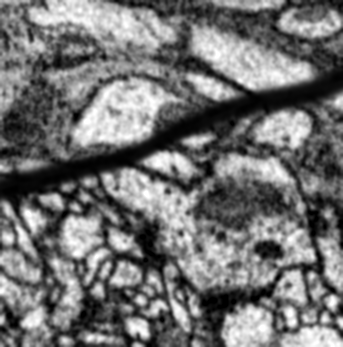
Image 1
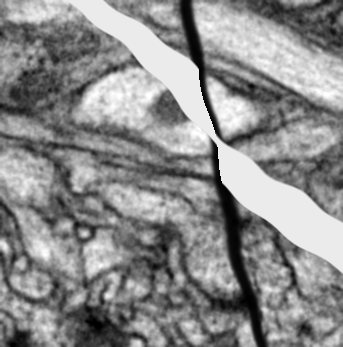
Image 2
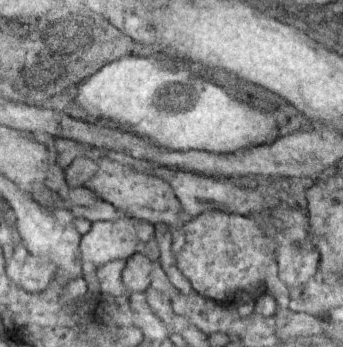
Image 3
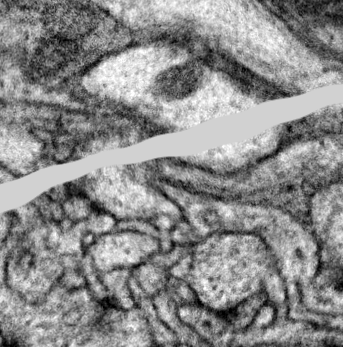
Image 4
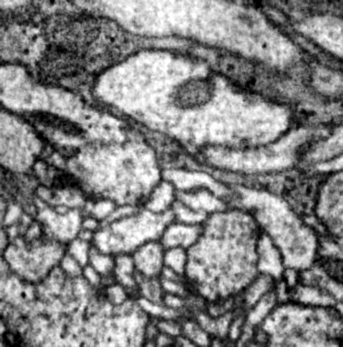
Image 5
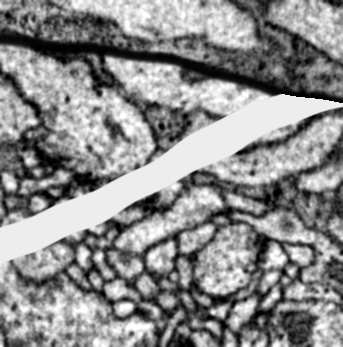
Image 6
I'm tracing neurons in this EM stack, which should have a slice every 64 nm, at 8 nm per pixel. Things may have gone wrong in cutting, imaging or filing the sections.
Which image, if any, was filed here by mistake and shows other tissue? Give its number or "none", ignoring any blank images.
none

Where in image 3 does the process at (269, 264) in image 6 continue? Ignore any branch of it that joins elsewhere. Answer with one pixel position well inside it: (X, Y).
(283, 296)

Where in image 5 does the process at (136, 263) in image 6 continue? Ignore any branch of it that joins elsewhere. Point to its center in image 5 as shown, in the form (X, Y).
(125, 269)

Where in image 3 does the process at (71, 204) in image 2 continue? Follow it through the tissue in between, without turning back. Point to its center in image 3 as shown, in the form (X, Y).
(56, 181)

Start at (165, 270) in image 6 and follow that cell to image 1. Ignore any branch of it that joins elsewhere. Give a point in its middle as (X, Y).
(129, 273)

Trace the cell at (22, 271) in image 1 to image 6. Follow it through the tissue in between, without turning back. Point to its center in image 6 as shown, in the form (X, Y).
(39, 263)

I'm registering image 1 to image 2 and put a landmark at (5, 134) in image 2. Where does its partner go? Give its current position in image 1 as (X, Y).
(20, 157)

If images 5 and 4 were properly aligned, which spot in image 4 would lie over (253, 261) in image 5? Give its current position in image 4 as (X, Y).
(256, 274)

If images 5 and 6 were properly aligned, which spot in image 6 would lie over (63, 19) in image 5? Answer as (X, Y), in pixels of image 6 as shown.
(58, 26)

